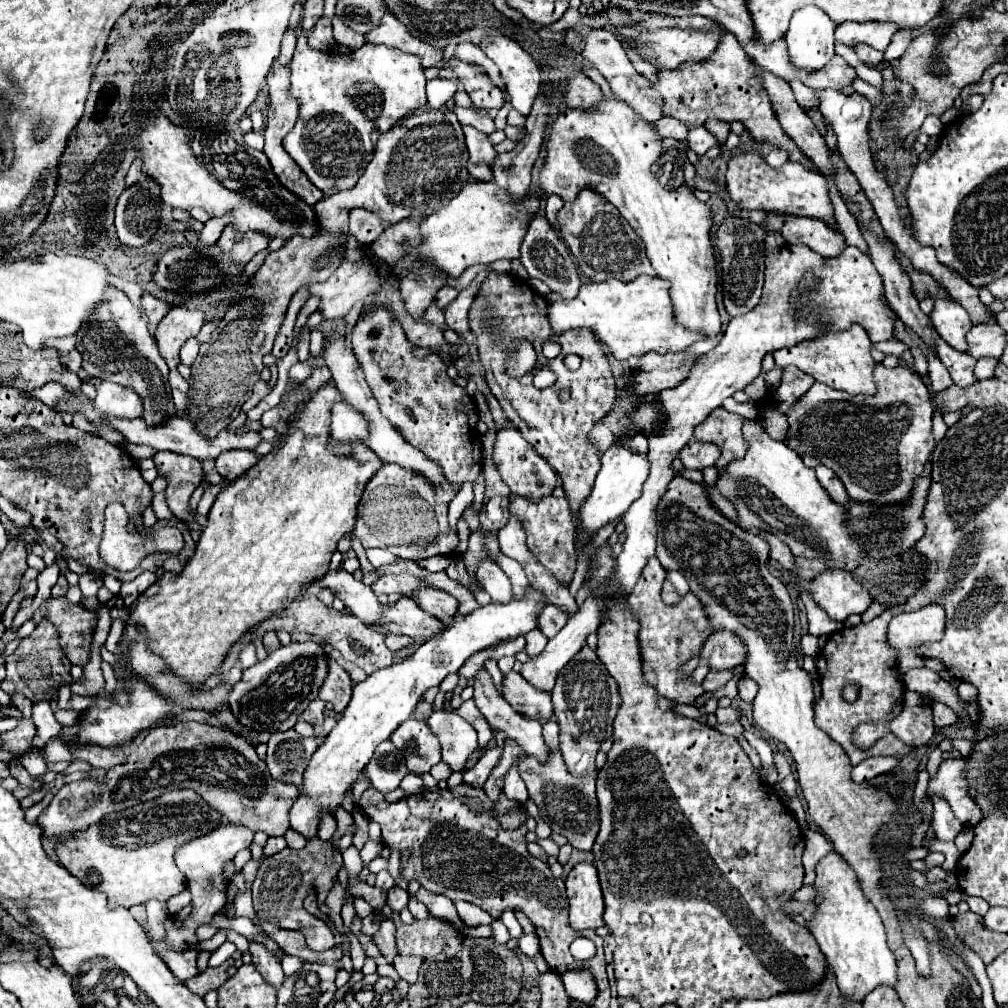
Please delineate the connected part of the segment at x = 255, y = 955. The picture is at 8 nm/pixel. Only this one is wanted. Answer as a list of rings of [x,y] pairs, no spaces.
[[[250,942],[250,954],[252,954],[252,964],[258,968],[258,972],[264,976],[264,980],[268,984],[272,984],[274,988],[280,988],[282,980],[284,980],[280,960],[260,942]]]

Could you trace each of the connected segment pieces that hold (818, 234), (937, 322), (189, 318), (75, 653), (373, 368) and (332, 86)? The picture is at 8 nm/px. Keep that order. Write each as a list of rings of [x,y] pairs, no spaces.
[[[784,216],[782,236],[788,244],[806,244],[826,258],[834,258],[846,248],[844,236],[840,232],[834,232],[828,224],[814,218]]]
[[[944,298],[936,300],[934,312],[930,314],[930,318],[942,340],[946,340],[958,352],[968,350],[966,332],[972,328],[972,320],[958,302],[944,300]]]
[[[172,308],[172,310],[164,316],[164,320],[156,326],[154,338],[156,338],[156,344],[158,344],[160,352],[162,352],[162,358],[164,358],[170,370],[176,369],[180,363],[179,353],[182,344],[184,344],[188,338],[194,338],[194,336],[200,332],[202,324],[204,324],[204,312],[200,312],[200,310],[190,312],[188,308]]]
[[[64,596],[48,600],[48,608],[44,618],[48,618],[58,630],[58,642],[64,650],[66,658],[74,666],[88,664],[90,660],[90,644],[92,644],[92,624],[96,622],[96,614],[92,614],[82,604],[72,604]]]
[[[376,308],[376,312],[368,312],[368,316],[360,316],[350,332],[350,342],[354,348],[356,358],[362,364],[366,374],[366,382],[374,392],[374,398],[380,406],[380,412],[402,432],[404,440],[424,452],[430,460],[436,460],[440,468],[444,468],[444,478],[454,484],[476,482],[482,470],[482,438],[476,430],[478,414],[472,398],[466,394],[464,388],[456,386],[452,378],[446,374],[446,364],[436,354],[426,354],[422,358],[414,356],[414,344],[408,344],[404,330],[384,308]]]
[[[298,36],[294,58],[290,62],[290,74],[290,96],[298,100],[300,112],[296,126],[284,138],[284,148],[302,168],[308,180],[324,192],[324,196],[354,188],[356,180],[364,174],[368,160],[372,160],[378,136],[388,132],[388,128],[392,128],[410,110],[426,104],[426,76],[420,58],[382,44],[364,44],[360,50],[354,50],[348,56],[340,56],[334,52],[312,50],[306,36]]]

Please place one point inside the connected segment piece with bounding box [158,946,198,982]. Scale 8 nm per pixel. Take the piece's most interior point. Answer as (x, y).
(183, 964)

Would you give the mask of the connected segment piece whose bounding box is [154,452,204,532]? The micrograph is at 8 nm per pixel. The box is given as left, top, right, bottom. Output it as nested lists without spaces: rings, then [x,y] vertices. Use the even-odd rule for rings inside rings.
[[[156,452],[156,468],[170,474],[166,488],[166,502],[170,512],[188,524],[190,532],[198,530],[195,514],[190,509],[190,496],[196,486],[202,482],[204,472],[196,458],[174,454],[174,452]]]

